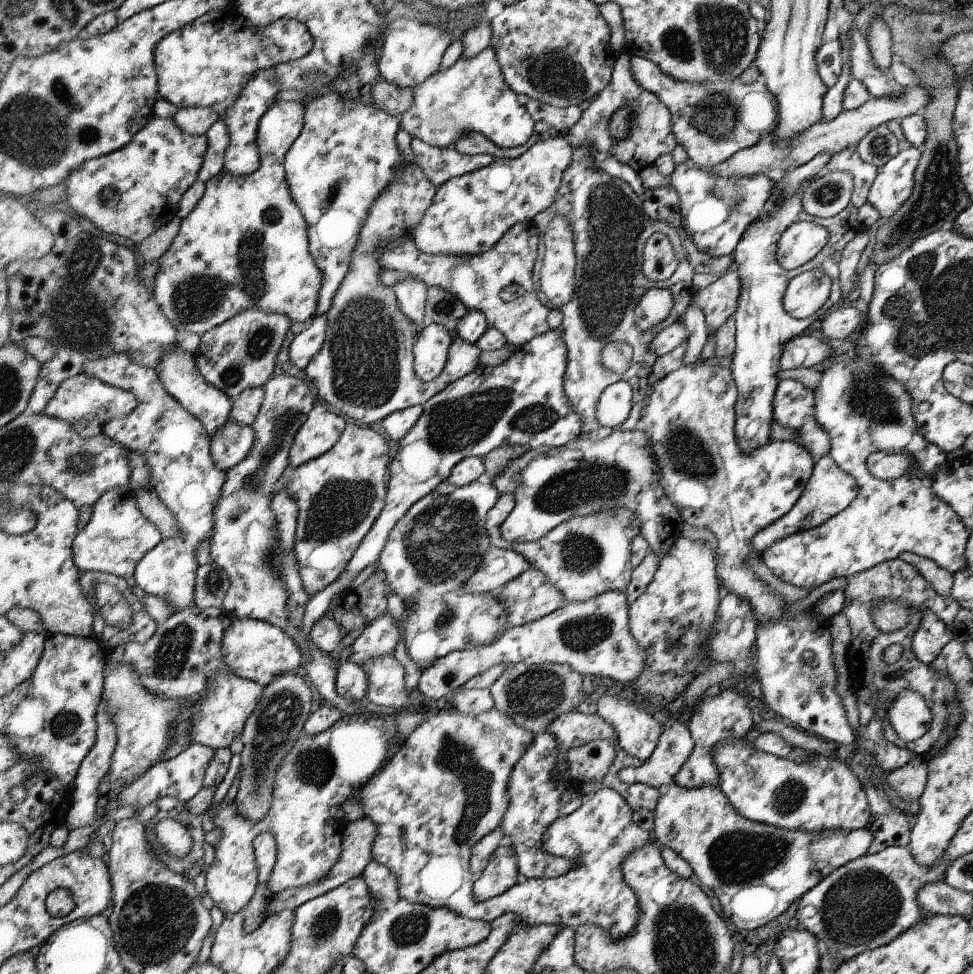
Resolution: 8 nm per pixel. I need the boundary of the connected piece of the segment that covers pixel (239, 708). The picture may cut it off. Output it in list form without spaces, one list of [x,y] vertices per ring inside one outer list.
[[[224,669],[212,673],[208,677],[207,685],[207,691],[200,694],[194,702],[194,705],[199,705],[191,724],[191,742],[202,743],[213,749],[228,749],[236,738],[241,738],[246,720],[255,711],[263,696],[264,686]]]

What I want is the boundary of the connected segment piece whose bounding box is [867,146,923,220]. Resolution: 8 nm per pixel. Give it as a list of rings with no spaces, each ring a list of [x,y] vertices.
[[[923,148],[901,150],[886,164],[877,167],[867,202],[880,213],[883,220],[895,215],[914,190],[914,174],[922,160]]]

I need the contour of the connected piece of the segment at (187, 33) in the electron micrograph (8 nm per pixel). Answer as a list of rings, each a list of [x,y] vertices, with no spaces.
[[[224,2],[224,7],[216,7],[200,17],[195,23],[172,33],[159,44],[156,51],[156,64],[159,74],[159,96],[169,100],[176,107],[208,107],[215,109],[222,117],[238,100],[257,71],[274,69],[282,63],[288,63],[305,57],[314,46],[311,32],[305,24],[281,18],[263,27],[255,27],[235,8],[235,2]]]

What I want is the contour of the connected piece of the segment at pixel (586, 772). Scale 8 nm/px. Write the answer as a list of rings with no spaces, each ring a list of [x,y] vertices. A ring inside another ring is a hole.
[[[611,741],[582,742],[582,746],[569,750],[567,765],[569,774],[576,782],[598,782],[615,759],[615,748]]]

